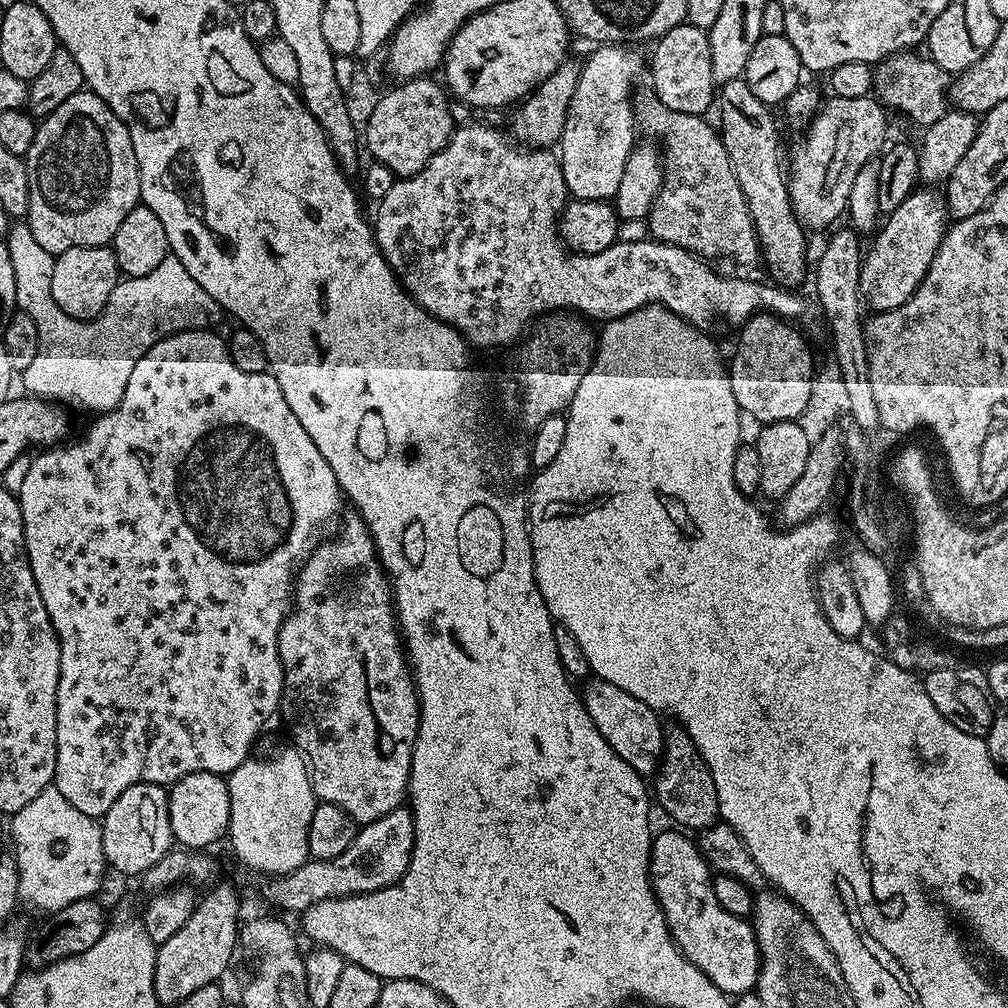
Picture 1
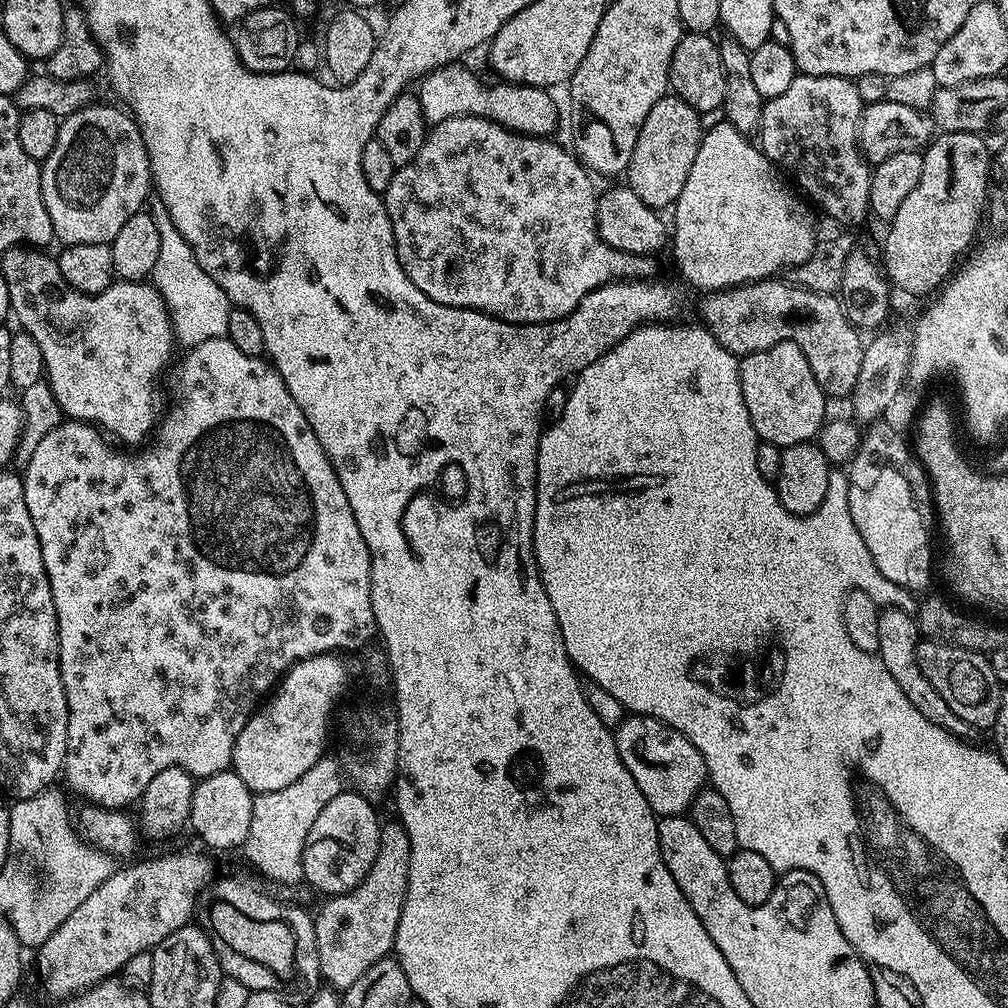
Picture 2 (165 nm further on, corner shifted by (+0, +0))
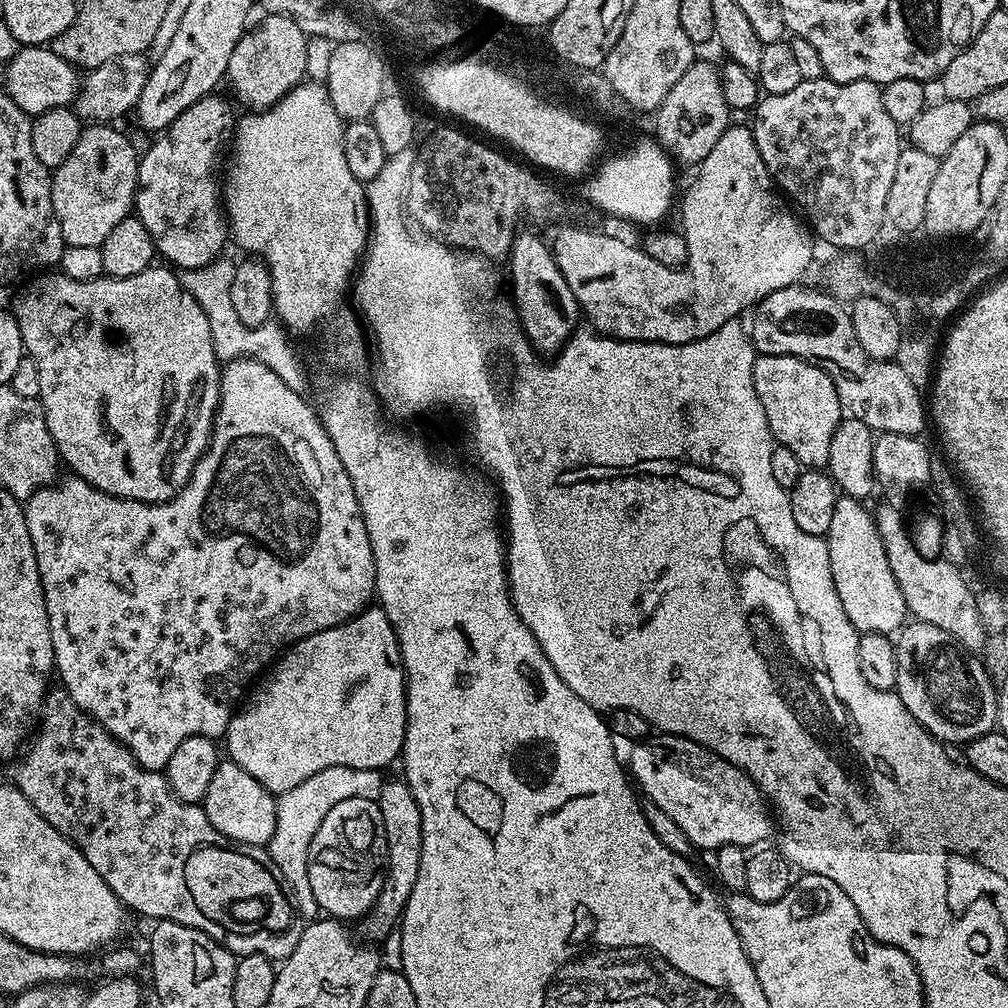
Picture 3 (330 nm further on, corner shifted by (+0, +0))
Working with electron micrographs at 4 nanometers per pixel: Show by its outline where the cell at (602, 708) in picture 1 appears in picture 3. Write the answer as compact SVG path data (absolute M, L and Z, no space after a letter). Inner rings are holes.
M667 734L649 735L633 743L631 748L630 776L635 787L646 797L647 803L658 806L658 810L663 810L665 814L670 814L670 818L674 818L674 823L680 827L682 834L686 834L693 849L715 850L722 846L738 846L748 850L763 845L772 828L774 832L774 816L760 787L741 768L726 762L726 758L714 754L709 748L703 748L685 736Z

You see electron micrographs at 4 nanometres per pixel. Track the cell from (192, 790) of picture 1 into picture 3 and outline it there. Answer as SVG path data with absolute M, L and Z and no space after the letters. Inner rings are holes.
M221 759L214 770L214 778L210 778L210 790L206 790L202 807L214 830L239 844L264 846L274 834L276 796L266 791L258 778L250 778L233 760Z

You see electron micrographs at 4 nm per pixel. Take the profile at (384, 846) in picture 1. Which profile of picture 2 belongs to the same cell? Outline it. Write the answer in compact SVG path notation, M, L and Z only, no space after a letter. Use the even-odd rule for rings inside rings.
M180 852L177 856L162 856L158 860L146 860L142 864L134 864L130 868L120 872L113 871L110 878L106 878L106 882L102 882L102 886L98 886L98 890L94 890L94 894L90 894L90 898L86 898L86 902L82 902L82 906L78 906L78 910L74 910L74 914L70 914L70 918L66 918L66 922L62 922L62 926L58 926L58 930L54 930L54 934L50 934L50 938L46 938L46 942L42 942L36 956L36 968L40 971L40 980L44 983L44 992L52 1000L63 1002L72 999L74 996L80 995L81 992L88 991L96 984L101 984L104 980L113 979L135 956L147 953L149 950L157 948L162 942L162 938L166 938L170 934L174 934L174 930L185 927L189 923L188 920L193 919L194 913L198 908L198 897L207 889L210 881L213 879L212 864L204 856L199 856L196 852Z

